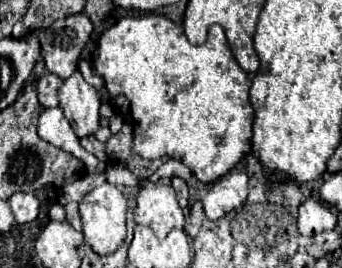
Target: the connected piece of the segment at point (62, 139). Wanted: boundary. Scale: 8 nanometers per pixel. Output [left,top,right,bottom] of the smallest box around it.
[37,108,105,174]

